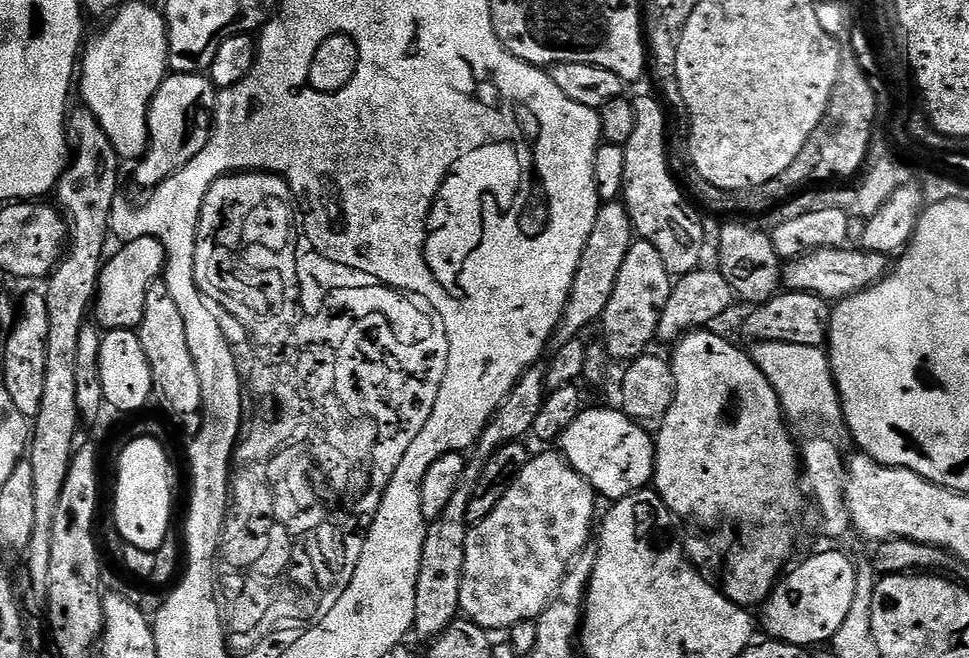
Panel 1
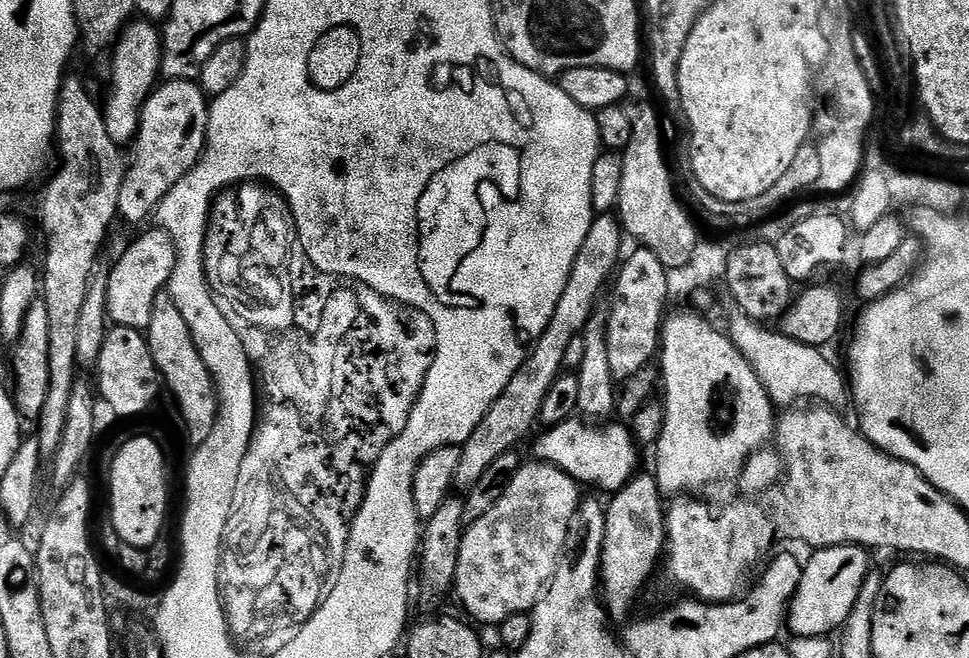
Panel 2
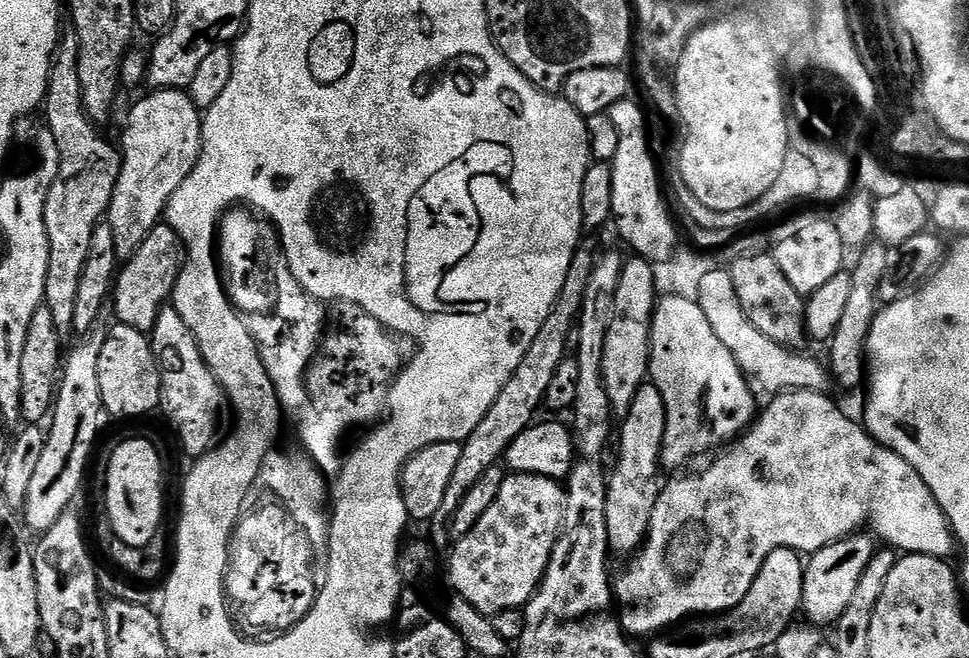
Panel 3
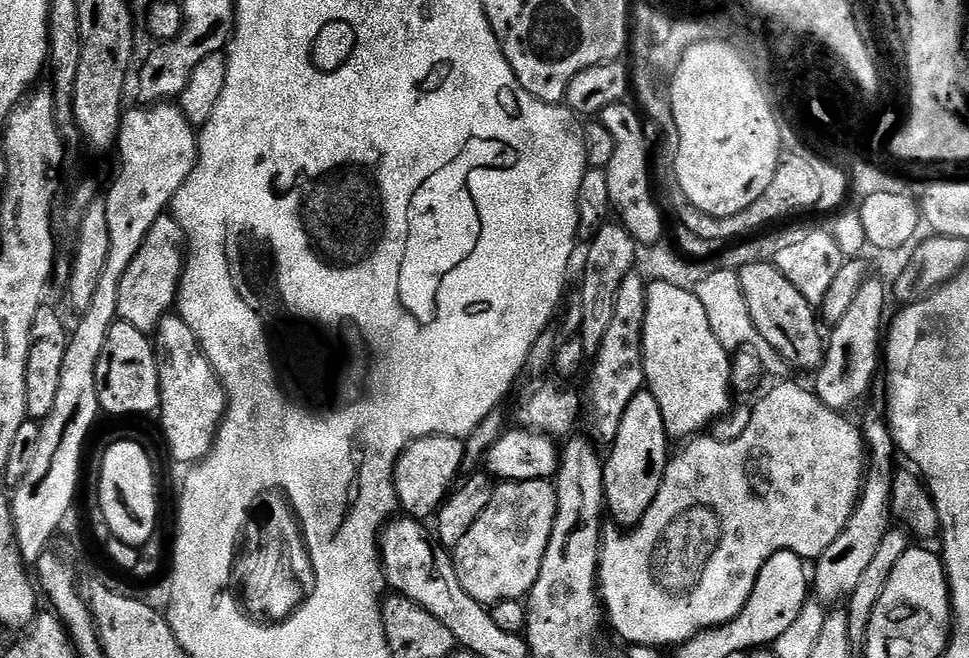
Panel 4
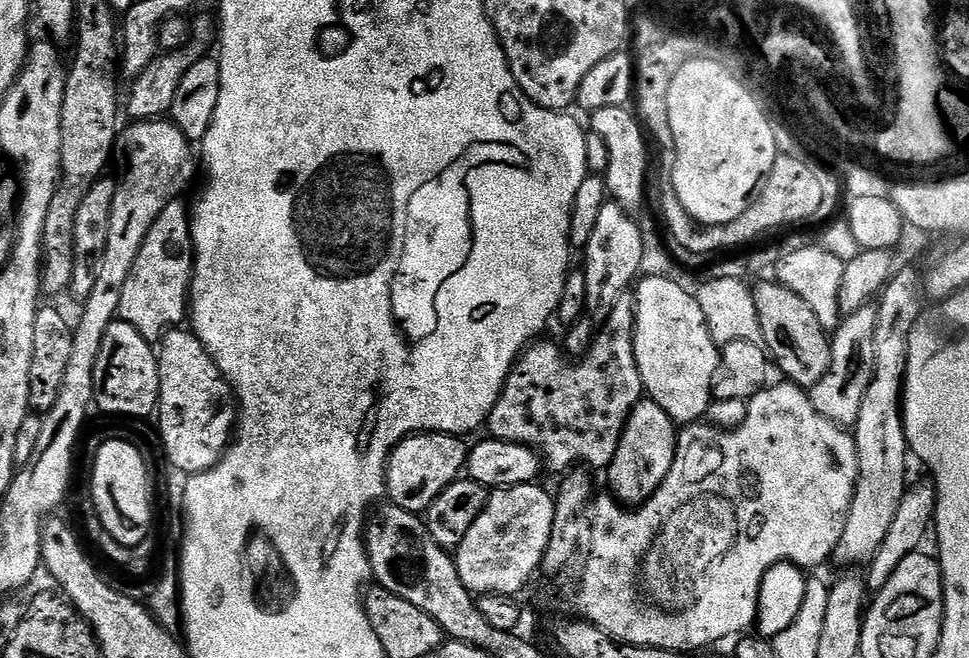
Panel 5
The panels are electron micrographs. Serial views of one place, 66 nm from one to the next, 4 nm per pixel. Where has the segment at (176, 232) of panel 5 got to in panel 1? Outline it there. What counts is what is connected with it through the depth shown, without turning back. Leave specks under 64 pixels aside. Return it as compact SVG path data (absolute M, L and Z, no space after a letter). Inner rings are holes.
M134 238L129 244L121 243L116 253L109 255L104 262L104 269L100 271L100 281L96 287L96 298L94 301L94 320L101 329L111 330L113 328L139 329L142 322L142 310L146 310L146 290L156 280L164 275L164 259L166 250L158 238Z

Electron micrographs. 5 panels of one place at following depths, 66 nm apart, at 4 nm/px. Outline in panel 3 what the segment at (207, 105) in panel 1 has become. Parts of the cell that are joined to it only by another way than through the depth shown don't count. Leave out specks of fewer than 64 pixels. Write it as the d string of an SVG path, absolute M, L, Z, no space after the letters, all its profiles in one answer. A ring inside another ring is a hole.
M162 88L147 93L128 112L128 121L124 124L124 137L118 140L118 151L122 157L118 182L114 186L114 198L108 207L106 223L114 230L114 246L120 258L132 256L142 246L142 242L161 223L170 198L182 182L194 170L200 157L201 109L196 107L187 91L178 88Z

